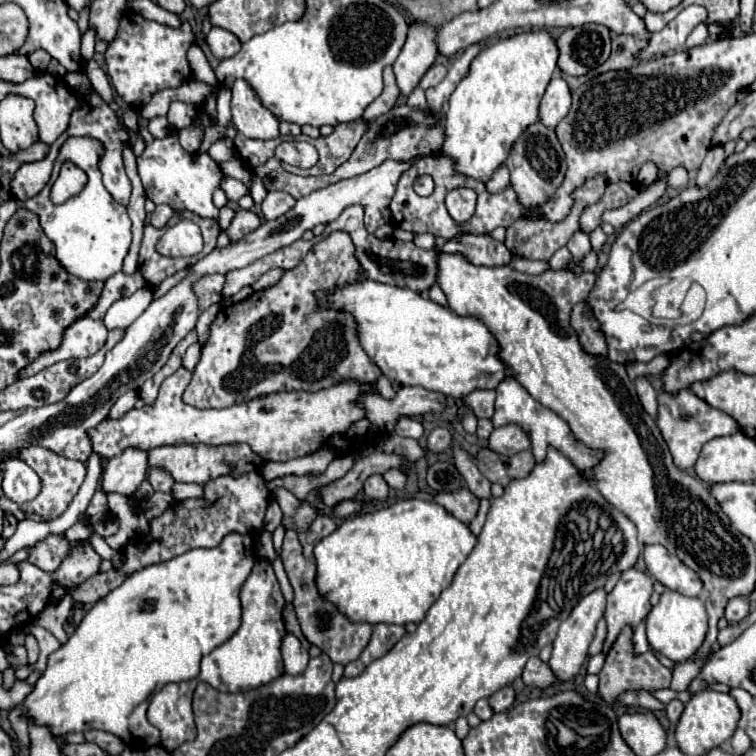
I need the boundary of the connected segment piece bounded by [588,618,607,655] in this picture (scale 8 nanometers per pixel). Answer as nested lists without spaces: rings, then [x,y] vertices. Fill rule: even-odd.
[[[602,618],[597,623],[592,645],[590,645],[590,649],[588,649],[588,653],[590,653],[590,655],[596,655],[596,653],[600,653],[600,651],[602,651],[602,645],[604,645],[606,636],[607,625],[605,619]]]

